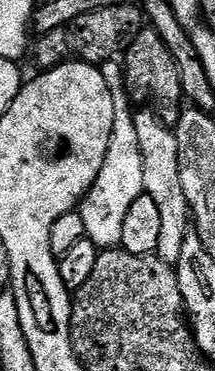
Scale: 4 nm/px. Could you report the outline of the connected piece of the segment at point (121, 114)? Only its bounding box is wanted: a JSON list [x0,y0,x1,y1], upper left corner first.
[78,63,143,247]

